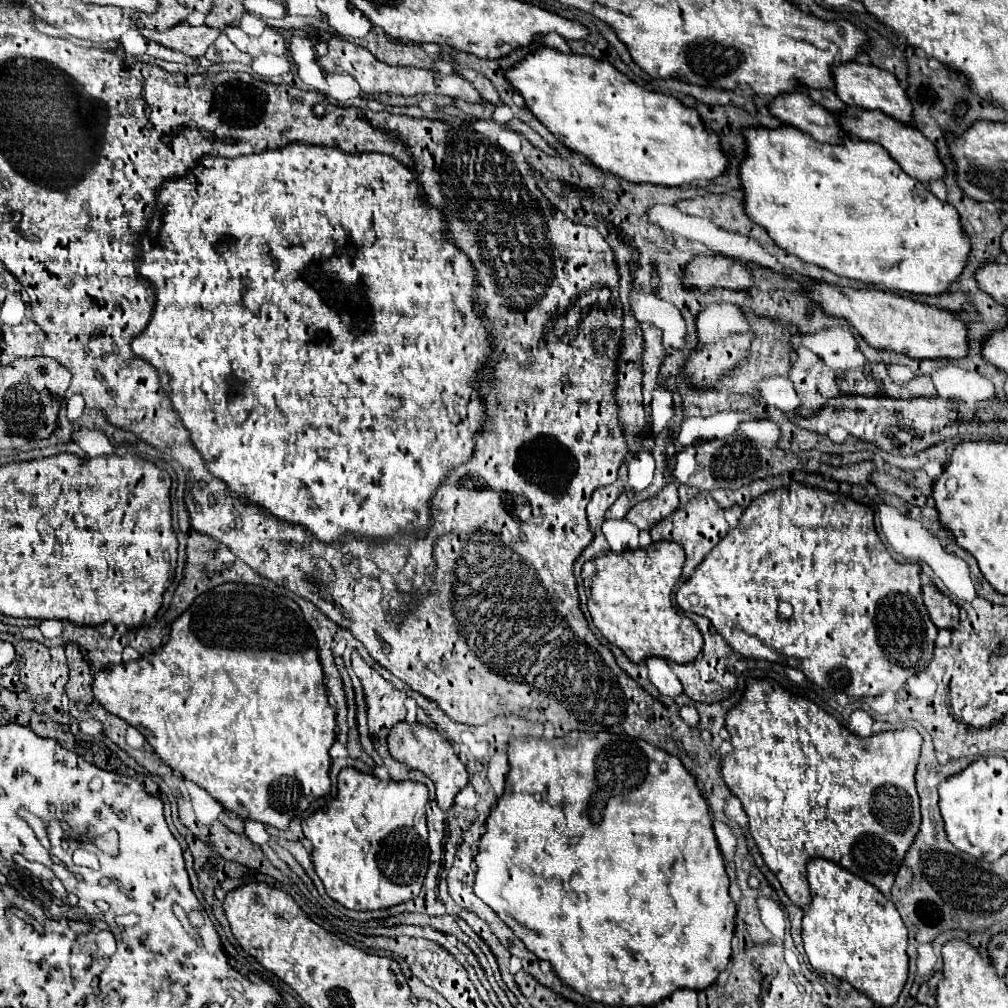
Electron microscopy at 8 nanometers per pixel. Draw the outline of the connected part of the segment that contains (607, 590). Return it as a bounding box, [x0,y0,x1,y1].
[582,541,702,663]

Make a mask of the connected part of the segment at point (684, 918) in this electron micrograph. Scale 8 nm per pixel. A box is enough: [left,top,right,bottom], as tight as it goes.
[474,731,736,1007]

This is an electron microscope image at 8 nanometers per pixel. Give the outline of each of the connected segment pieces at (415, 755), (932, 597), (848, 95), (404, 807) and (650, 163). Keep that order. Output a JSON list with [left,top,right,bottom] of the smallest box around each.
[[388,721,468,809],[922,585,958,629],[832,61,912,123],[302,767,430,911],[504,47,726,187]]

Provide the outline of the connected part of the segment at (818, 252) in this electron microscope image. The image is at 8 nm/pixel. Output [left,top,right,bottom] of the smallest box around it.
[738,125,970,295]

